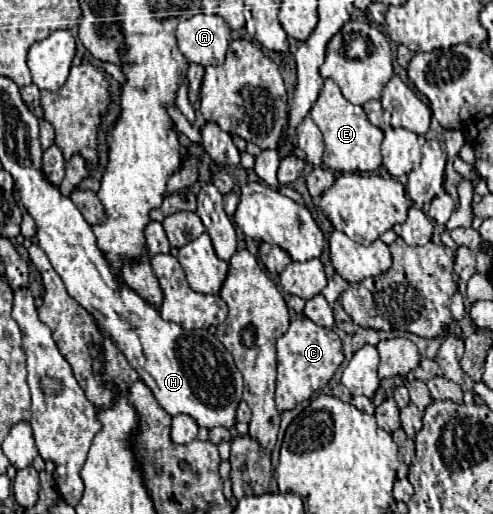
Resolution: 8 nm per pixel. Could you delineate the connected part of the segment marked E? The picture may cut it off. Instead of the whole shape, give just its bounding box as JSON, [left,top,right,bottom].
[309,79,383,171]

